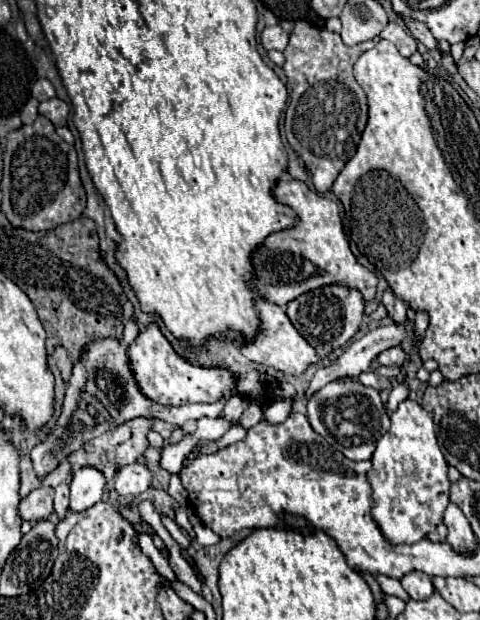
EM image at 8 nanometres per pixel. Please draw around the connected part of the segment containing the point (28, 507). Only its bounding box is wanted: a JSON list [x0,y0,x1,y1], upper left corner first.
[18,485,54,521]

